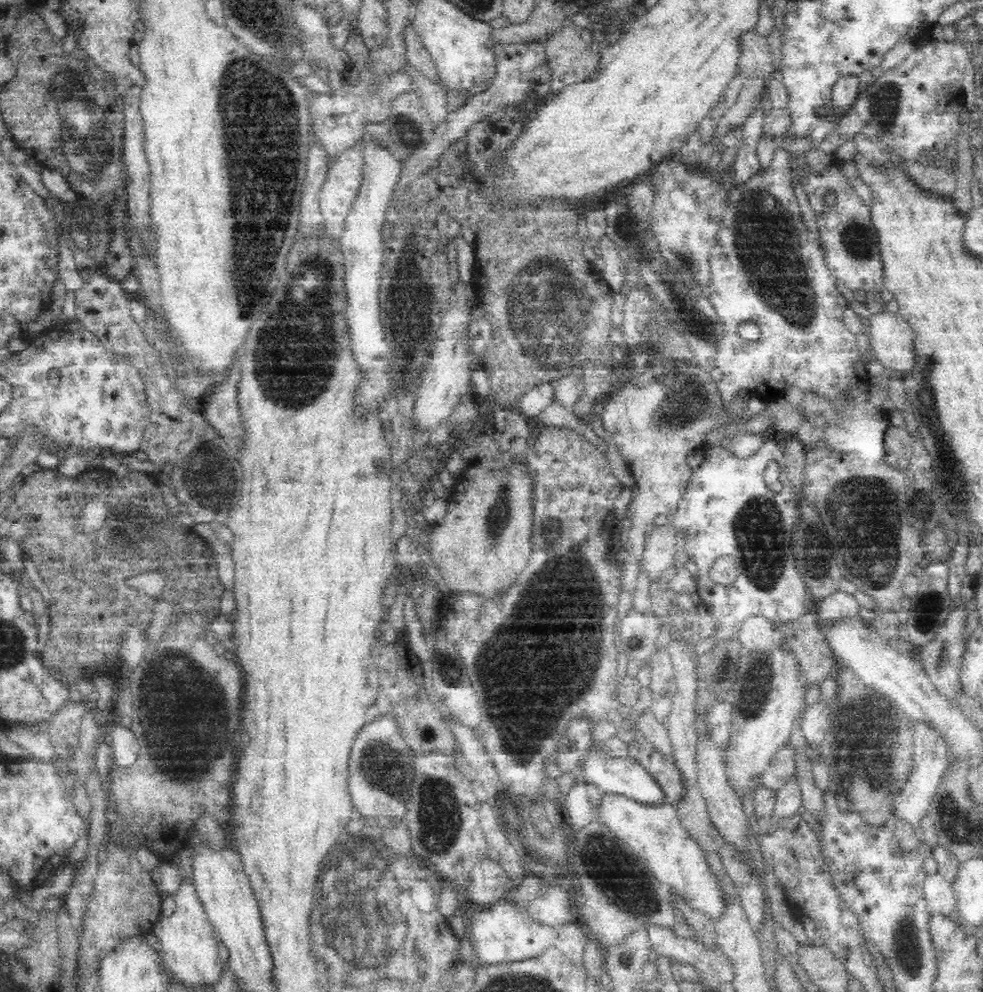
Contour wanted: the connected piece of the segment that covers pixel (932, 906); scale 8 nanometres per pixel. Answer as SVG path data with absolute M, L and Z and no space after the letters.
M929 867L922 880L922 890L930 912L952 916L954 896L949 880Z

